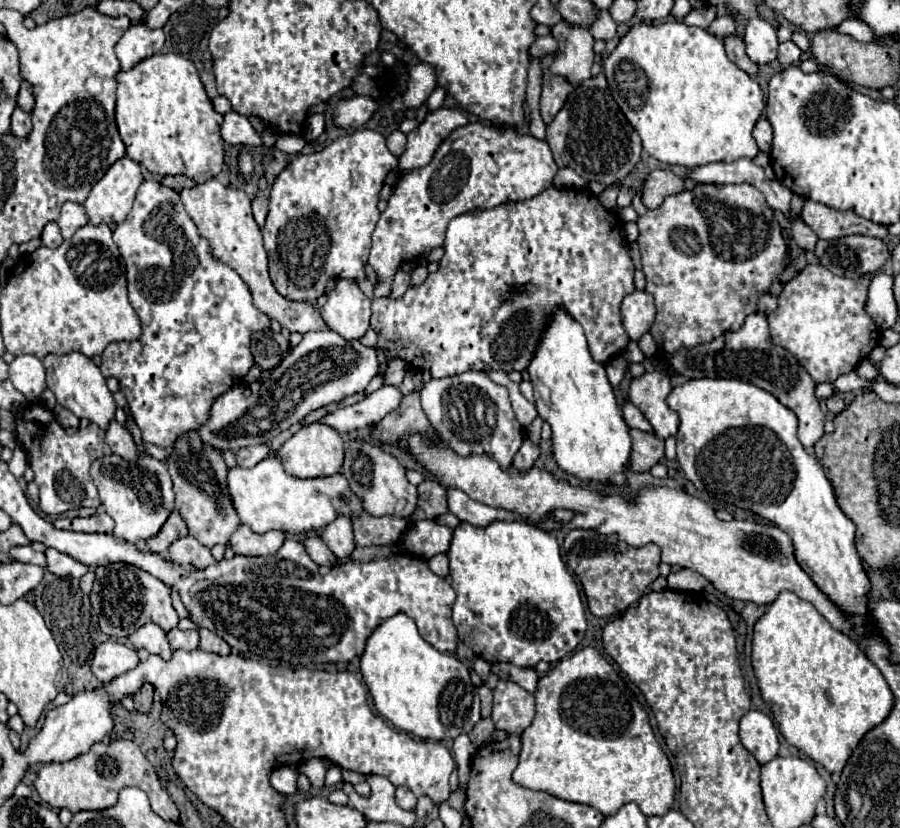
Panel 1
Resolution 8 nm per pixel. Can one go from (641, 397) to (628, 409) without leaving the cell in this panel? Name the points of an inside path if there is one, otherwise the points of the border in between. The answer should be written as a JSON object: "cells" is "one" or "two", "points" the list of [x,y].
{"cells":"two","points":[[628,401],[631,401],[643,412],[646,419],[653,426],[654,433]]}

